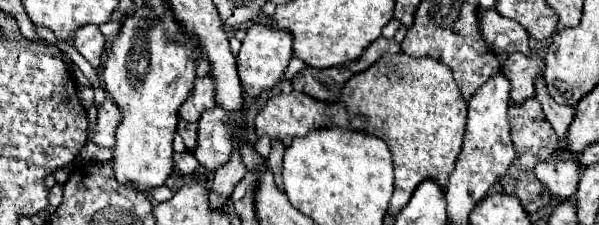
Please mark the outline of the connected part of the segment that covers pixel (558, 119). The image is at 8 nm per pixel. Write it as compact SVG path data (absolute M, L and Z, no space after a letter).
M536 77L534 85L536 85L536 95L534 95L534 97L536 97L538 103L542 105L544 115L546 115L546 119L550 121L550 125L554 127L554 131L556 131L556 135L558 135L558 139L560 139L560 147L562 147L562 143L566 141L568 125L570 125L572 119L574 119L574 109L572 109L570 105L558 105L558 103L548 95L544 77Z

